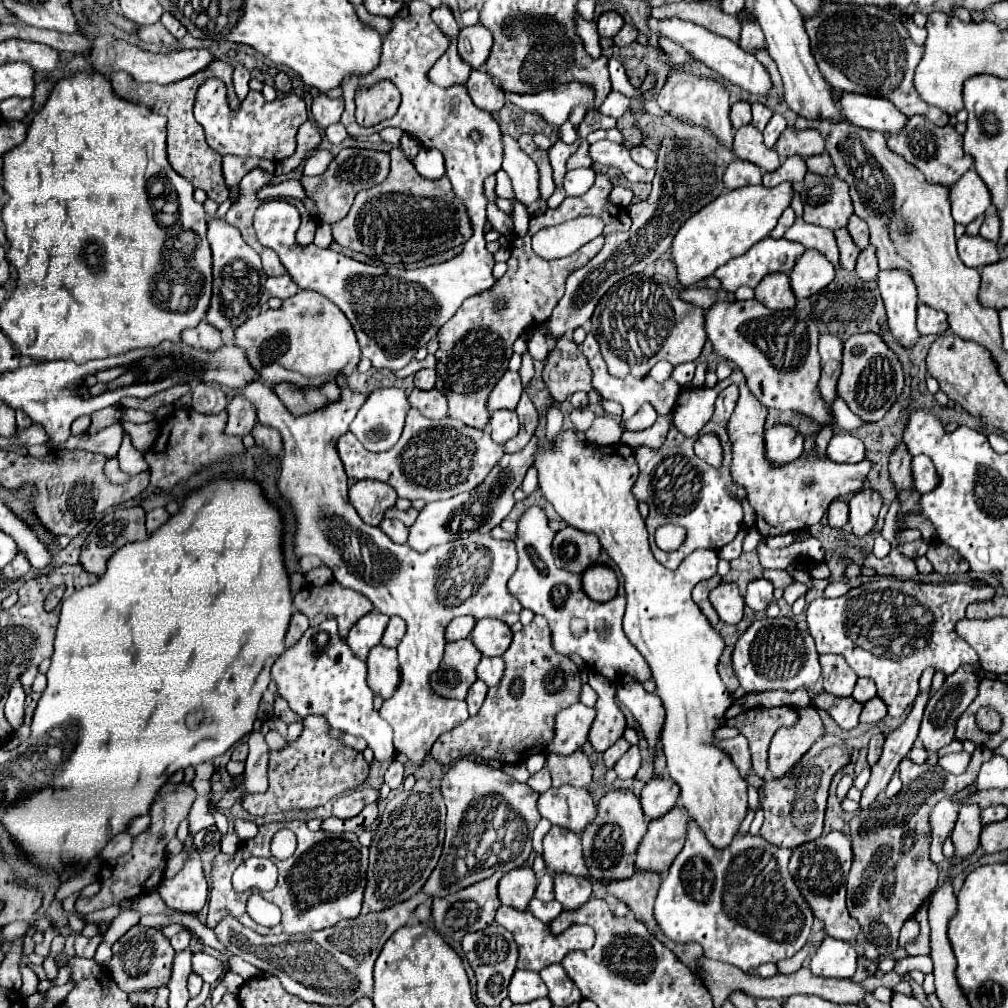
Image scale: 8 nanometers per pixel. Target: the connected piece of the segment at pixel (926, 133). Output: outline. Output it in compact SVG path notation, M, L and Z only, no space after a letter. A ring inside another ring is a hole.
M912 116L908 118L906 126L898 134L886 134L888 146L894 154L902 156L906 162L916 166L926 182L950 186L954 184L966 170L972 168L972 158L962 150L962 136L956 132L952 124L948 126L934 126L926 116Z

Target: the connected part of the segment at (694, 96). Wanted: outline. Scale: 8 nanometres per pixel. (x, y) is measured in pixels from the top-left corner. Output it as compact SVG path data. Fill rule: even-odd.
M672 70L656 100L658 100L660 108L666 110L670 116L676 116L676 118L682 118L686 122L694 122L698 126L704 126L704 128L712 130L722 140L724 148L732 146L734 128L730 124L730 92L726 90L724 84L720 84L712 78L694 76L690 72Z

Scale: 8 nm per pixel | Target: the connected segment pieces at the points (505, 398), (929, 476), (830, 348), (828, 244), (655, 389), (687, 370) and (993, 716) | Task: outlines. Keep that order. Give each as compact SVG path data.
M506 370L506 374L498 380L498 384L494 386L494 390L490 392L490 398L488 398L488 410L494 412L494 410L514 410L518 400L520 400L520 394L522 394L522 382L520 382L520 374L518 372L512 372L512 370Z
M914 456L912 468L914 468L914 486L920 494L928 494L930 490L934 490L934 486L938 486L938 474L930 458Z
M832 334L820 336L818 352L822 358L822 378L820 378L820 392L828 406L832 406L836 394L836 380L842 368L842 340Z
M796 218L796 222L786 230L784 238L792 240L792 242L800 242L806 248L816 248L836 266L836 270L840 268L838 246L836 246L836 238L834 238L832 230L824 230L824 228L818 228L814 224L804 222L802 218Z
M592 332L587 334L586 340L584 340L584 344L582 344L582 354L588 358L588 364L590 364L590 368L592 368L592 374L594 374L594 376L592 376L592 386L594 386L594 390L596 390L600 396L604 396L604 398L610 398L610 400L622 404L622 408L624 408L622 420L626 420L626 418L630 418L632 414L636 414L638 408L640 408L644 402L650 402L659 415L667 415L672 411L674 402L676 402L676 396L678 396L678 392L680 392L680 386L678 386L672 378L668 378L664 384L660 384L660 382L656 382L656 380L650 378L650 376L646 376L646 378L642 378L642 380L636 380L636 378L614 378L614 376L610 376L610 374L608 374L608 368L606 368L606 362L602 360L598 340L594 338Z
M686 362L686 364L678 364L672 372L672 378L678 382L678 384L690 384L692 378L694 378L694 362Z
M982 708L976 714L976 722L978 722L978 730L986 734L994 734L998 730L998 712L990 708Z

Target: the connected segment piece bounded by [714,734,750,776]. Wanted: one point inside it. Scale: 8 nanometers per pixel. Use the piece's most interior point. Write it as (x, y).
(737, 747)

